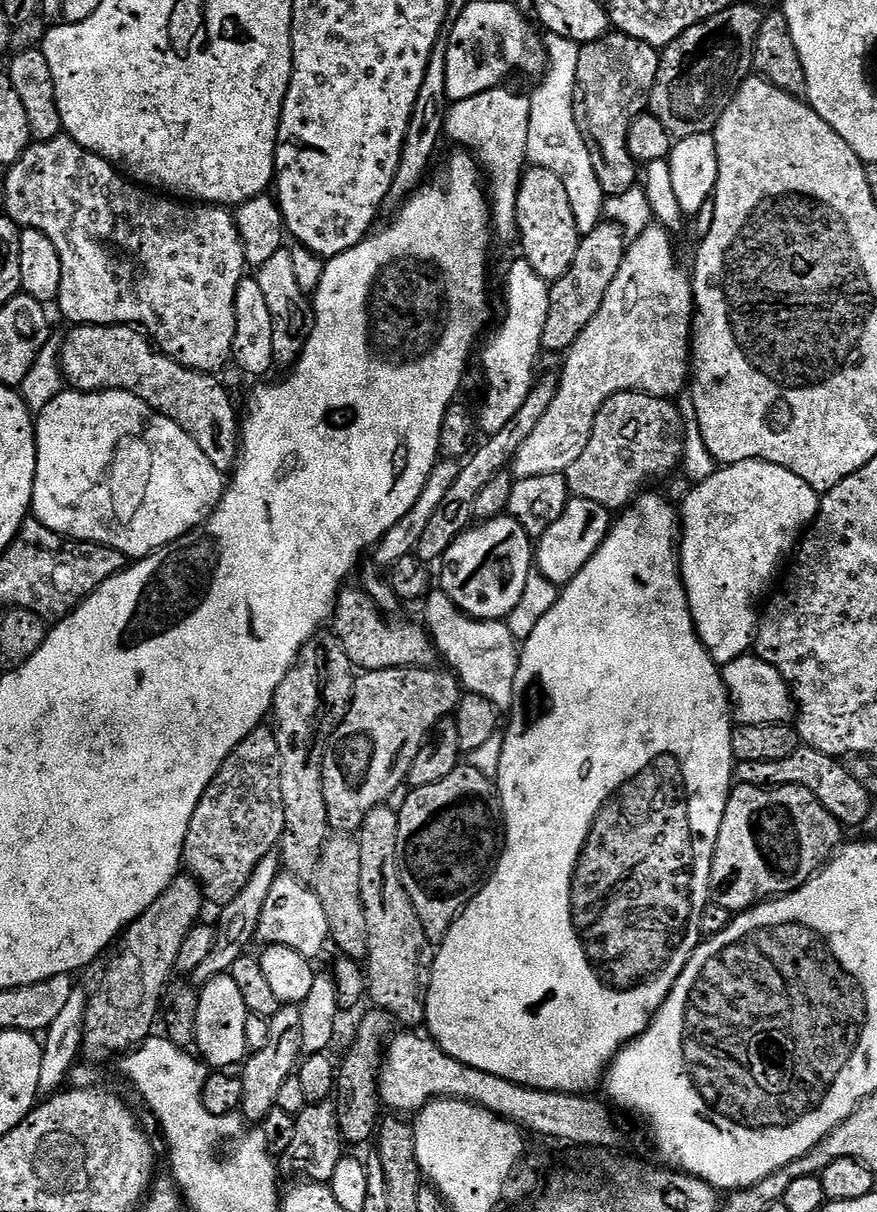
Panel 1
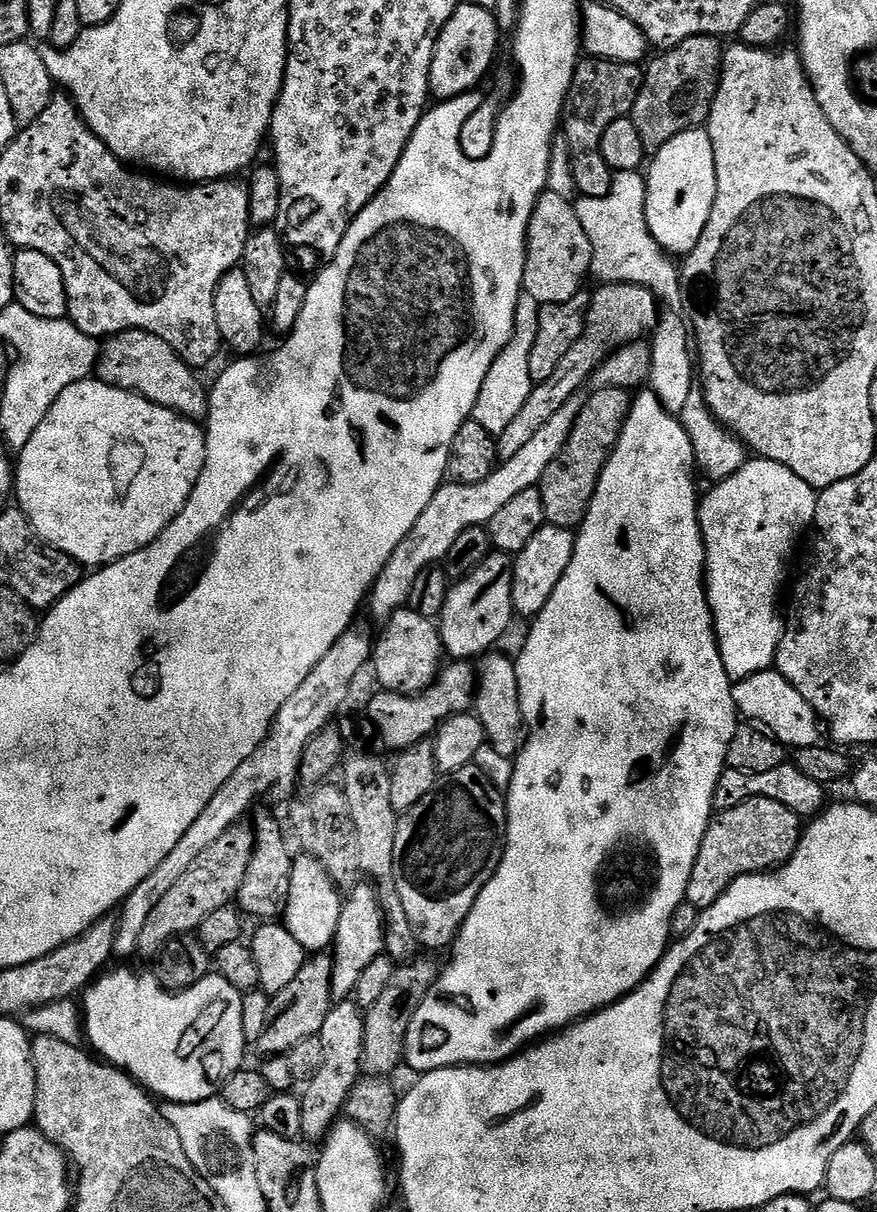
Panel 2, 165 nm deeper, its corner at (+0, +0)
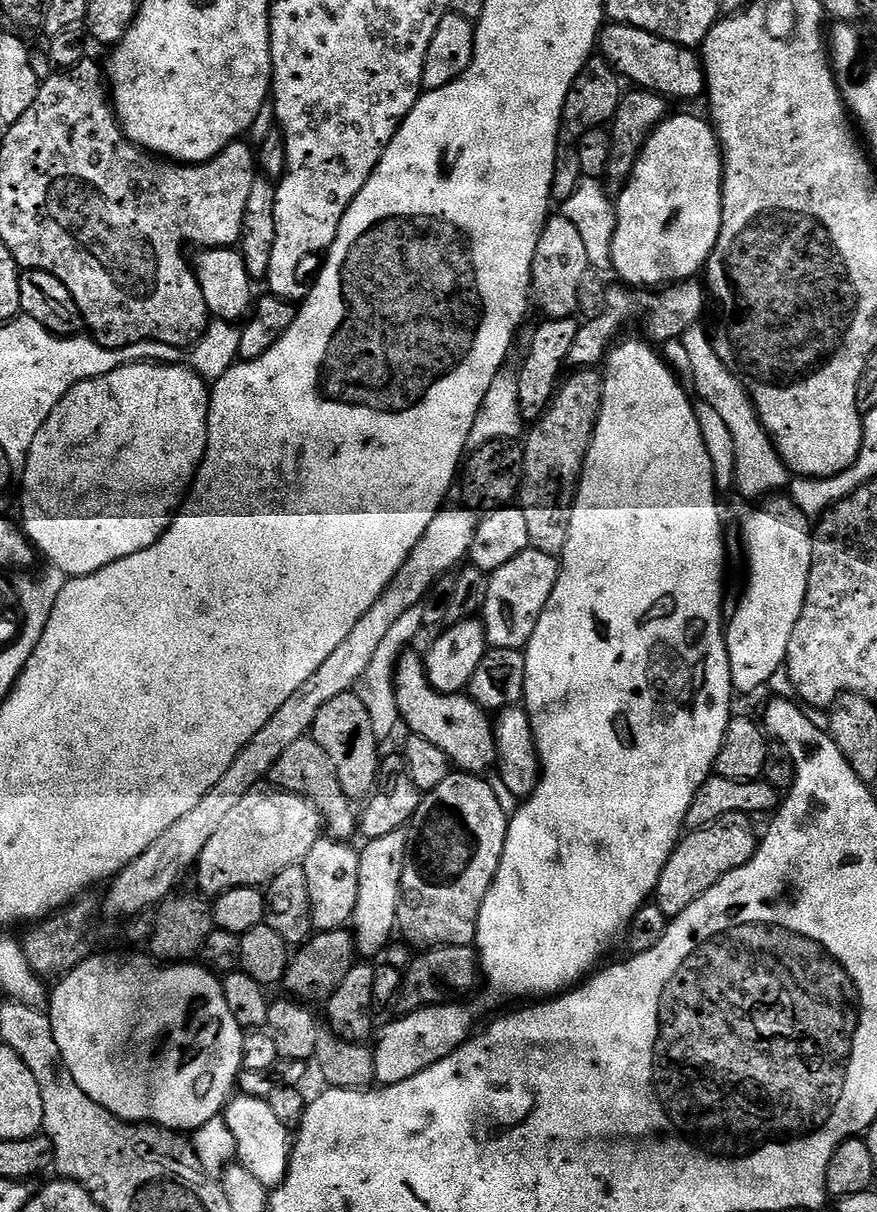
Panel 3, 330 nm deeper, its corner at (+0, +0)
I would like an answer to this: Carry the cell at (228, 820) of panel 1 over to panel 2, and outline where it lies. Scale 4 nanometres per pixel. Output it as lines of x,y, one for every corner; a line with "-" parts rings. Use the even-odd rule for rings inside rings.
260,812
256,816
254,823
254,835
256,844
252,847
252,857
250,866
246,870
246,878
240,887
238,897
238,908
245,917
257,916
257,921
272,922
283,913
284,904
288,901
288,891
290,890
290,874
292,873
293,853
288,853
288,844
284,841
284,832
280,829
280,824
268,812

